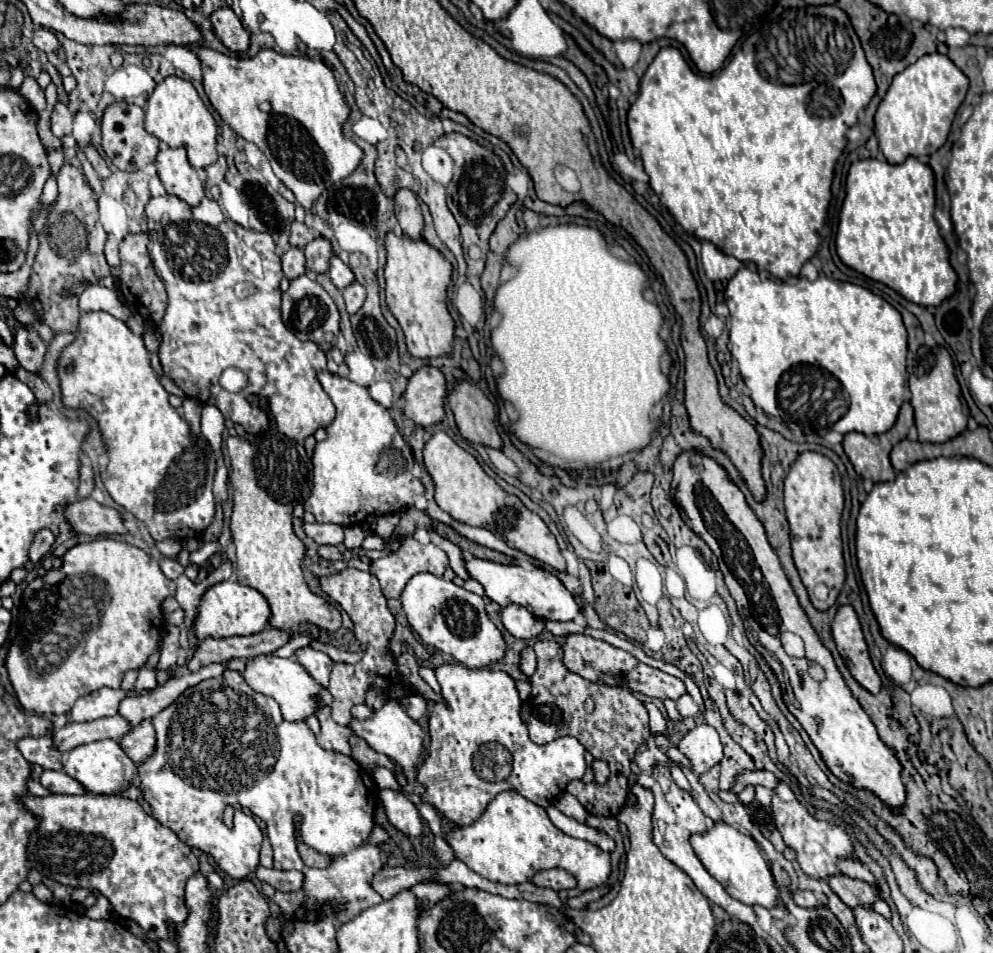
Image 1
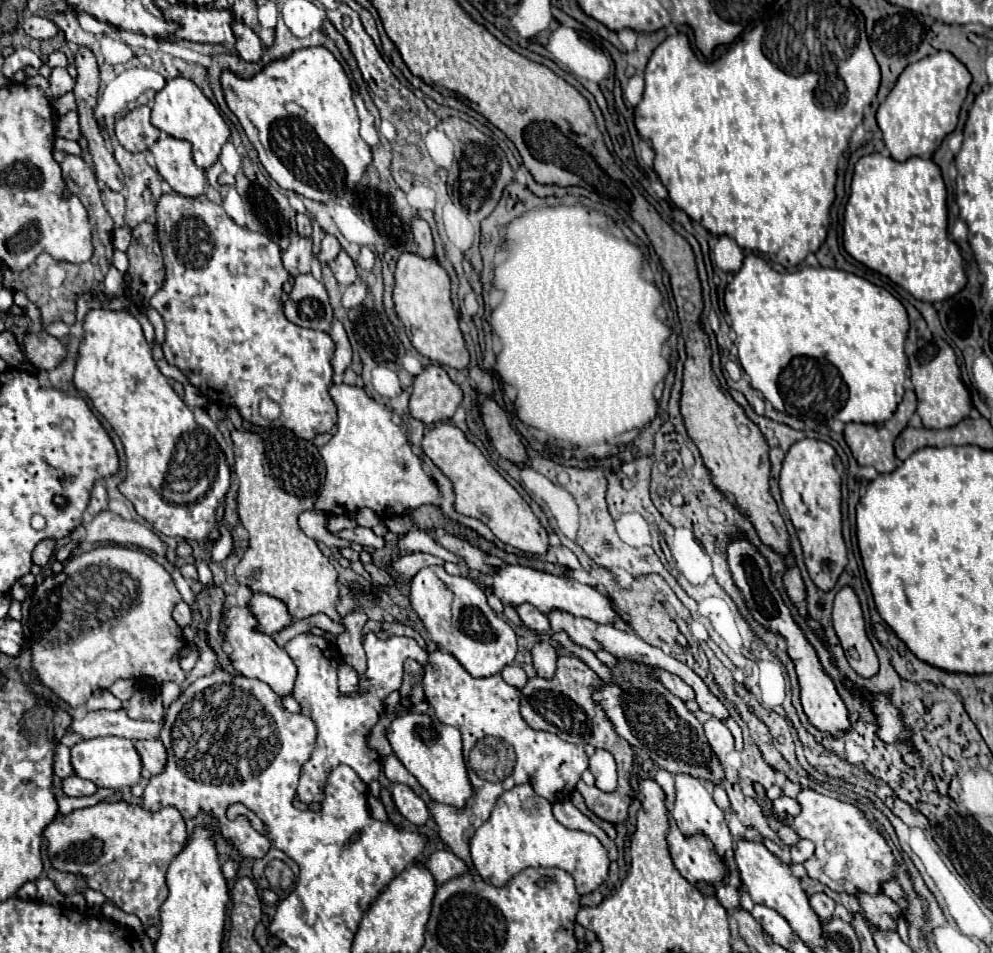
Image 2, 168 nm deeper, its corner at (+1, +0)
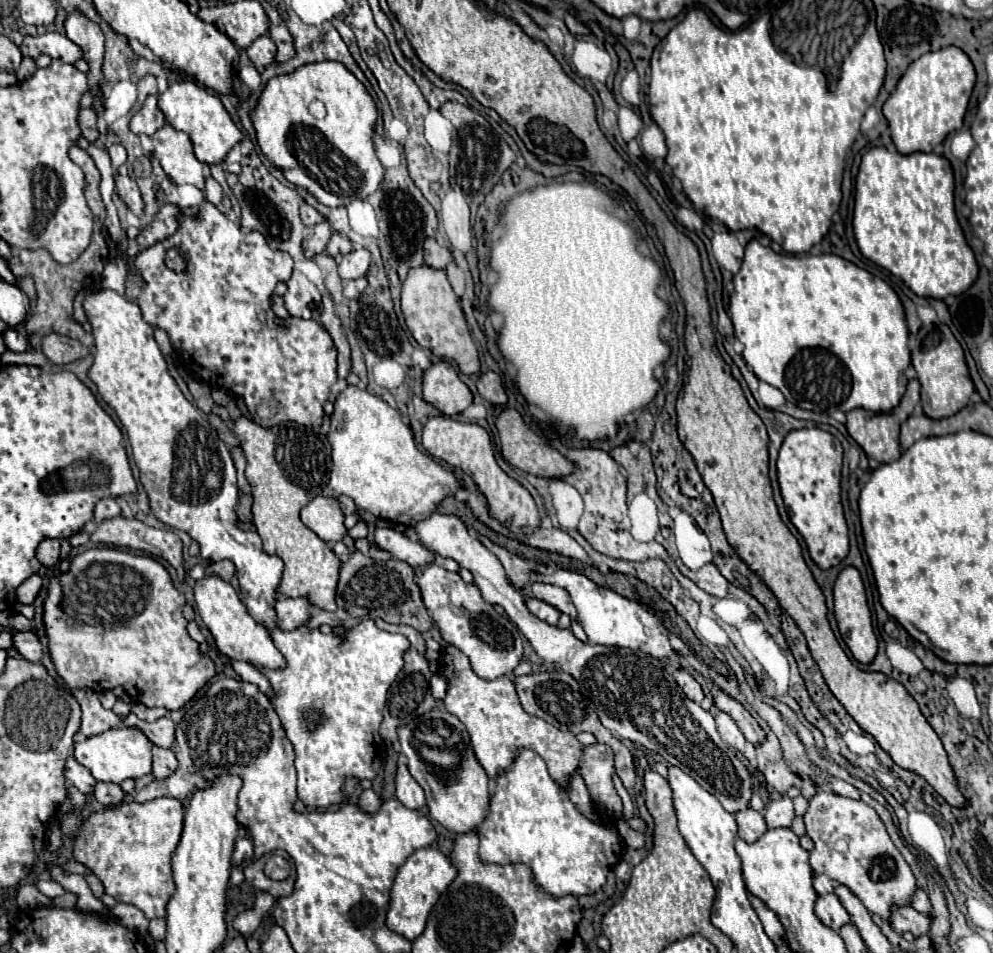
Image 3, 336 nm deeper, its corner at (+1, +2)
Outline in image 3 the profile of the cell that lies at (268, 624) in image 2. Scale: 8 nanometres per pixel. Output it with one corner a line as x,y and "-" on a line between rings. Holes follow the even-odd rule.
279,597
277,599
277,625
285,631
297,629
301,625
305,625
311,617
311,603
307,601
307,597

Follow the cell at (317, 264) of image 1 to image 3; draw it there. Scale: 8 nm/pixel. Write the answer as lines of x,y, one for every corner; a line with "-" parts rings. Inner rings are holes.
333,233
329,245
327,245
327,253
333,255
333,257
341,257
345,253
349,253
353,249
353,243
347,235
341,235
341,233

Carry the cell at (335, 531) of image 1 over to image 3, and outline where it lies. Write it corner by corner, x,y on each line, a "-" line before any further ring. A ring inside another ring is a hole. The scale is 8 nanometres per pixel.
375,529
373,533
375,543
389,551
393,557
409,563
411,567
419,567
419,565
429,565
435,561
435,553
425,549
421,543
411,541
409,537
405,537
403,533
395,531
395,529

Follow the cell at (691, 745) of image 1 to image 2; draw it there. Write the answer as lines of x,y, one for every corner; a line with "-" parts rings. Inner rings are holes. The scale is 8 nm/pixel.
711,717
705,725
703,731
707,735
707,741
711,743
711,751
715,751
715,757
723,763
725,757
733,751
733,737
729,729
715,717

